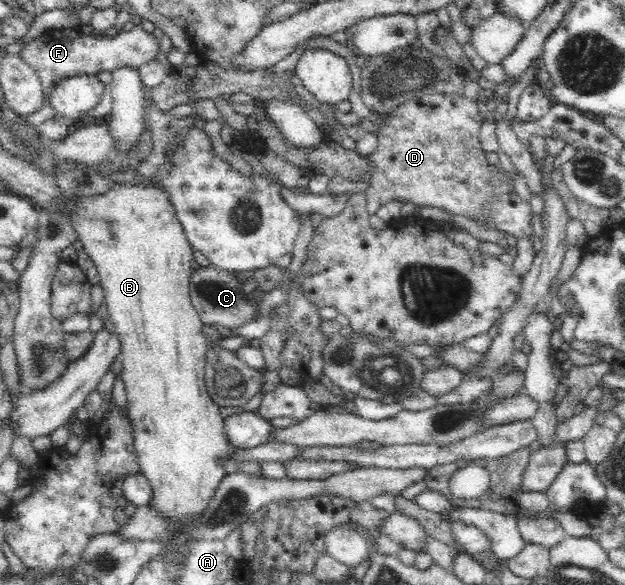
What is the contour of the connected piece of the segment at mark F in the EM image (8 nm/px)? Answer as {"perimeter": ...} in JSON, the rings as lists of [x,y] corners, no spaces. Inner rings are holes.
{"perimeter":[[[141,27],[130,32],[121,32],[114,37],[106,38],[96,34],[85,35],[79,28],[61,28],[48,30],[34,40],[26,42],[20,57],[41,79],[45,91],[46,104],[48,92],[56,80],[74,74],[98,74],[101,71],[119,70],[125,66],[138,67],[140,64],[154,59],[159,52],[157,41]]]}

